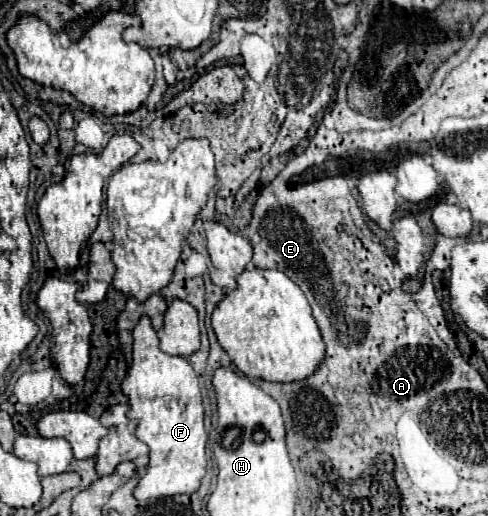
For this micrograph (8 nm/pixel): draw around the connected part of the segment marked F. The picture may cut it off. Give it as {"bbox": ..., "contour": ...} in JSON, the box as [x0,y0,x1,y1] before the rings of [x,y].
{"bbox":[121,316,207,500],"contour":[[[143,316],[139,324],[133,330],[133,366],[129,374],[125,376],[121,388],[123,394],[129,398],[129,418],[139,420],[137,426],[137,438],[149,446],[149,468],[147,474],[139,480],[135,488],[135,498],[137,500],[147,500],[147,498],[163,498],[163,496],[177,496],[177,494],[193,494],[197,492],[201,478],[205,476],[205,466],[207,466],[207,456],[205,456],[205,446],[207,446],[207,432],[203,426],[203,404],[201,404],[201,388],[197,382],[197,374],[191,368],[191,364],[181,358],[181,356],[171,356],[159,350],[159,338],[151,326],[151,318]]]}

